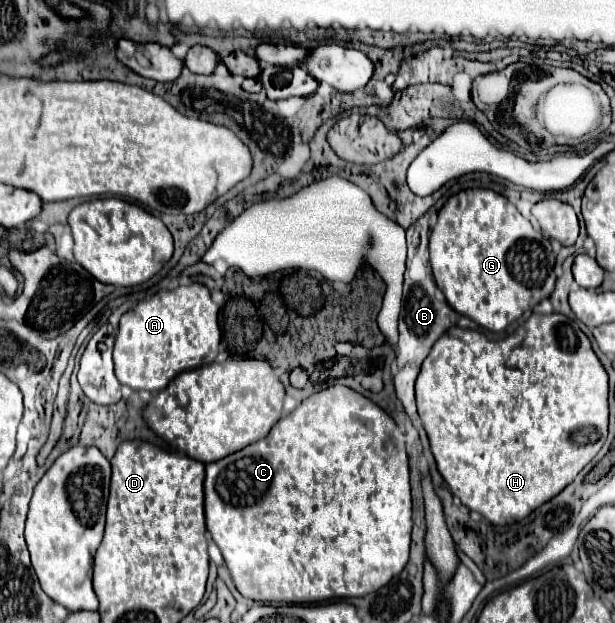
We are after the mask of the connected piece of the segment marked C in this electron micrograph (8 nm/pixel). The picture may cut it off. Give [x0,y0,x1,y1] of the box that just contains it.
[205,386,411,604]

